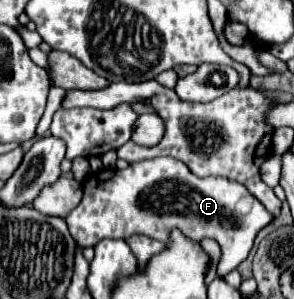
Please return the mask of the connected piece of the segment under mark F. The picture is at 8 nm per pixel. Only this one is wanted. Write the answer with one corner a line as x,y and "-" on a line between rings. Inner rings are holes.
152,158
126,166
124,170
102,170
92,174
84,182
84,198
82,202
66,216
66,224
70,234
78,242
80,248
96,246
96,242
104,238
128,238
132,234
144,234
160,242
170,242
170,232
182,230
182,234
194,242
202,242
204,238
212,238
220,246
220,262
216,266
218,276
226,276
236,270
240,262
244,262
252,250
256,234
274,220
260,200
256,200
244,184
238,184
230,178
198,178
194,176
184,162
174,158

